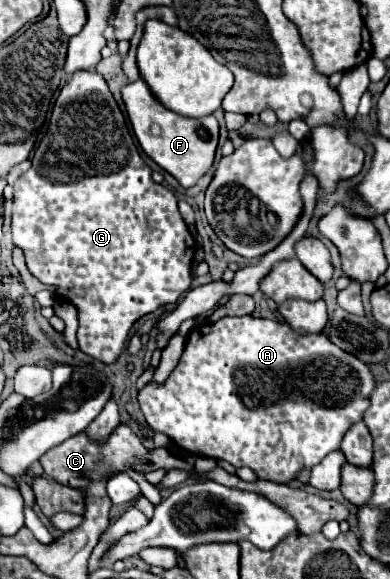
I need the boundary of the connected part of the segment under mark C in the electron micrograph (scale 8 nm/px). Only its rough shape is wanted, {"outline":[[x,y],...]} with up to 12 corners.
{"outline":[[126,424],[104,442],[78,432],[40,458],[64,486],[132,468],[192,470],[166,448],[148,450]]}

